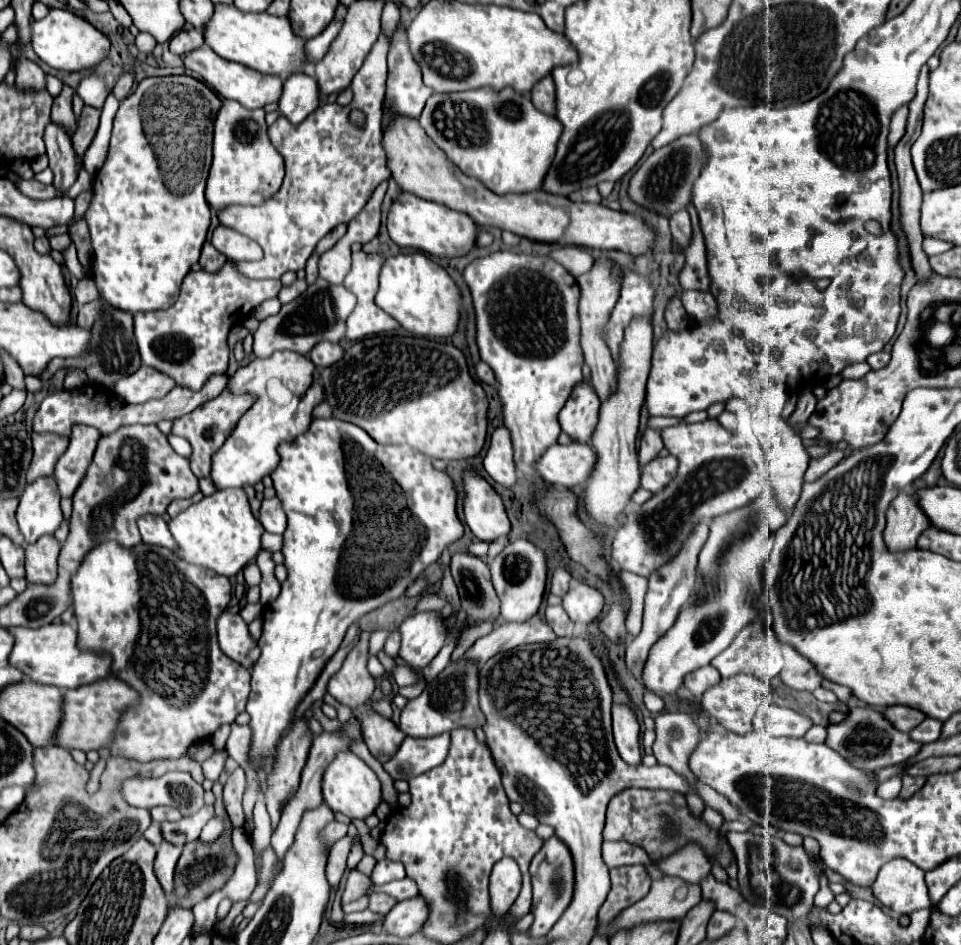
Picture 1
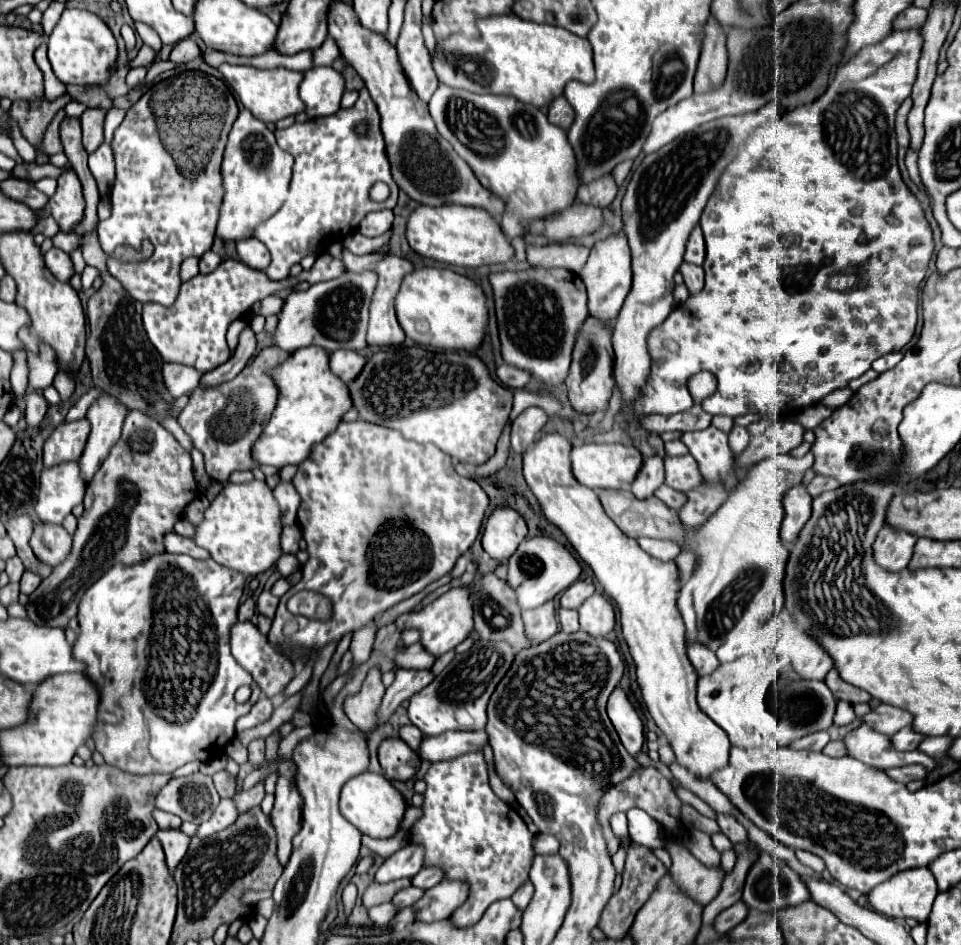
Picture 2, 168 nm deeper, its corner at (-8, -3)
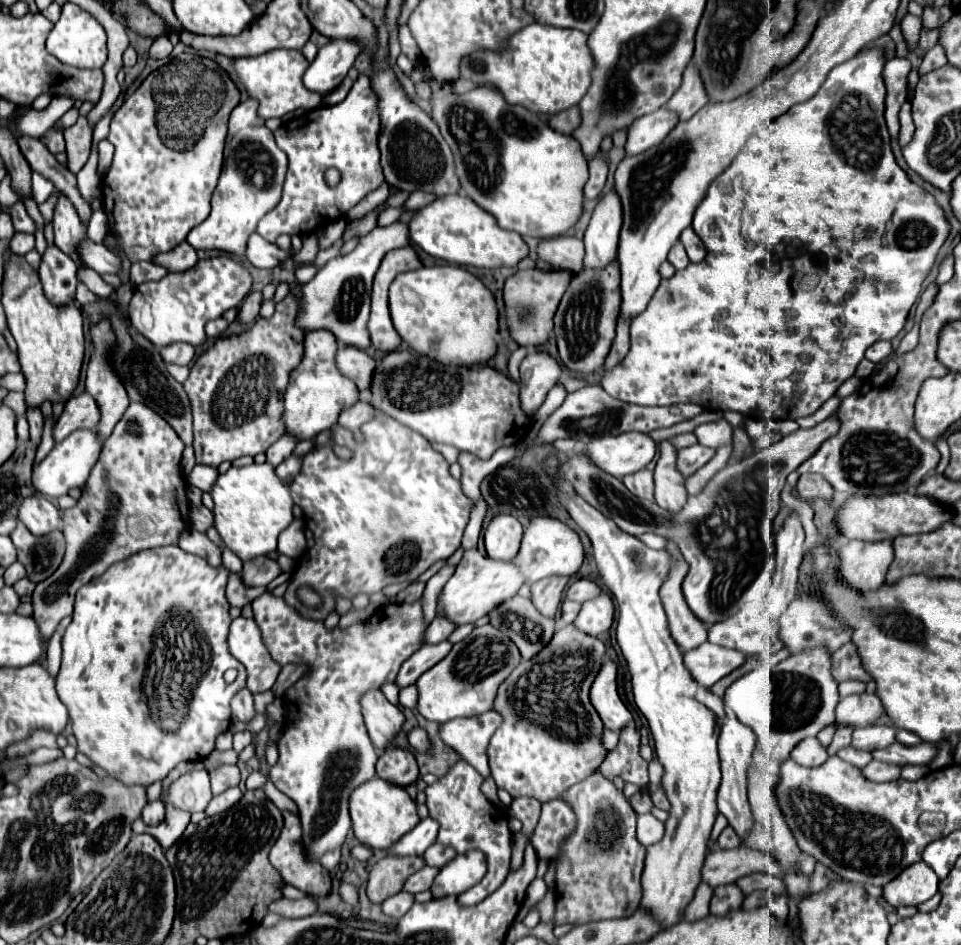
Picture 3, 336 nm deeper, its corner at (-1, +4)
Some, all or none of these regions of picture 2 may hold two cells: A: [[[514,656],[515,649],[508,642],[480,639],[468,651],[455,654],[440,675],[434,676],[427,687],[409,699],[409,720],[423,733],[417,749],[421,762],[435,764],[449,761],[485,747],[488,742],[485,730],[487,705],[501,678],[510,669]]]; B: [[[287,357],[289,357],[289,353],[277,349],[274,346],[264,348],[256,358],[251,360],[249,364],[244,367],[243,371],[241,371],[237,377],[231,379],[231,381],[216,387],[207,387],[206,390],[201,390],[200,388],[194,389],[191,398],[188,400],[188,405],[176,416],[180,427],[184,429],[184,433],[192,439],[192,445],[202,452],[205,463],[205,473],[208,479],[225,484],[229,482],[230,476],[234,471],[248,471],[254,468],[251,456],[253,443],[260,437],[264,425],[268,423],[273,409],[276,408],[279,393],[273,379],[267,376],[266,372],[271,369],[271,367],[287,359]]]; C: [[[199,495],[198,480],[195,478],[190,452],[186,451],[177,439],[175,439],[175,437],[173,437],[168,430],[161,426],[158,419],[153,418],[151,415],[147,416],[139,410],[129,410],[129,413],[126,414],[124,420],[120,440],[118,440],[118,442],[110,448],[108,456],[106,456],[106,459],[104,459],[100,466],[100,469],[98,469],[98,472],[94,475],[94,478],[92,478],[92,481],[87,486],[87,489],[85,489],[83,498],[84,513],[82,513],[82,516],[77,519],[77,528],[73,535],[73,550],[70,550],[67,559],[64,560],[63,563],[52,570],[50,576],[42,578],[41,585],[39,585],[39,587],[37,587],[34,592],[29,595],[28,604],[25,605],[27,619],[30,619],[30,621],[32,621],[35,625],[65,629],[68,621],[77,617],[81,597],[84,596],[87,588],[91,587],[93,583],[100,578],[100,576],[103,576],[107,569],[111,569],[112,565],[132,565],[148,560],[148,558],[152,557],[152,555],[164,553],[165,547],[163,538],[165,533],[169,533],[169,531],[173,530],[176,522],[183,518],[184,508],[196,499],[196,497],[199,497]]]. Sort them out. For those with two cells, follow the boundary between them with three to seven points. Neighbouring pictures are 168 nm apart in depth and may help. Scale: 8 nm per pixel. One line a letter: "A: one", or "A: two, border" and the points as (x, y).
A: two, border (484, 730), (447, 730), (441, 734), (423, 736)
B: one
C: one

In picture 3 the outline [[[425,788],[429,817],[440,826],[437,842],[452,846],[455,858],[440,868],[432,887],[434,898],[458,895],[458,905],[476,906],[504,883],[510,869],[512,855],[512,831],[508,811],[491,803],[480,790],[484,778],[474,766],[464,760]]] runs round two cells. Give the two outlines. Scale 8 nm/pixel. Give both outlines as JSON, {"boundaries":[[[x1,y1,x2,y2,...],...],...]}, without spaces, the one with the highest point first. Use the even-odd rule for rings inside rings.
{"boundaries":[[[465,759,454,763,446,775,438,779,424,791,427,796,426,805,429,808,428,816,434,818,440,826,436,841,442,845,452,846,456,854,477,849,486,856,486,873,481,882,458,895,458,905,476,906,504,883,509,872,512,855,509,813,501,810,484,796,480,790,484,778]],[[471,849,468,853,456,854,455,858,440,868,432,887,434,898,460,895,481,882,486,873,486,856,481,850]]]}

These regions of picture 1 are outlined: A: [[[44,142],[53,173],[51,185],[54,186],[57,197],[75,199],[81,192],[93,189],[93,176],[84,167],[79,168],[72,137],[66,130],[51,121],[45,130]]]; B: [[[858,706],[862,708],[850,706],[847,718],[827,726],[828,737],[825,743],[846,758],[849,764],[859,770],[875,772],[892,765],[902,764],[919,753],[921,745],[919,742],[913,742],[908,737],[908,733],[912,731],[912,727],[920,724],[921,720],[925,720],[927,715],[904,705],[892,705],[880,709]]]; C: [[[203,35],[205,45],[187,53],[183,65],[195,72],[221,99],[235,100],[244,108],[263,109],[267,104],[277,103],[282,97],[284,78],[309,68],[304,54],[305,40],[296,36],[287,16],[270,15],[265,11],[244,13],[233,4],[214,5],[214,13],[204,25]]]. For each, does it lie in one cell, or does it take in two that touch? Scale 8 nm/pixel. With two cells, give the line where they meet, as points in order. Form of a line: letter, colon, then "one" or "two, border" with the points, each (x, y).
A: two, border (78, 167), (77, 176), (73, 184), (64, 193), (65, 196)
B: two, border (880, 709), (882, 716), (887, 721), (900, 731), (907, 733)
C: two, border (205, 45), (230, 61), (237, 61), (251, 69), (283, 78)

